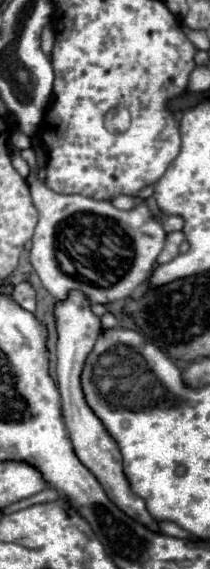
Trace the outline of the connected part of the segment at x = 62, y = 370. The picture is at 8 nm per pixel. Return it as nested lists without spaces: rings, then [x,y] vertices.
[[[77,292],[69,294],[69,298],[65,302],[57,302],[55,318],[57,318],[57,334],[59,334],[59,342],[57,342],[57,384],[59,384],[59,392],[61,392],[61,400],[63,400],[63,414],[67,412],[67,430],[71,434],[73,448],[77,450],[77,456],[81,458],[81,462],[103,484],[103,490],[107,492],[107,496],[111,498],[111,502],[119,510],[123,510],[129,518],[143,524],[151,532],[159,532],[159,524],[147,512],[145,502],[129,488],[129,482],[123,474],[121,452],[119,452],[115,440],[107,434],[105,426],[93,414],[93,410],[89,410],[89,406],[83,398],[79,376],[81,376],[87,354],[93,350],[97,334],[101,334],[101,320],[91,312],[91,306],[89,306],[89,302],[85,302],[85,296],[77,294]]]

